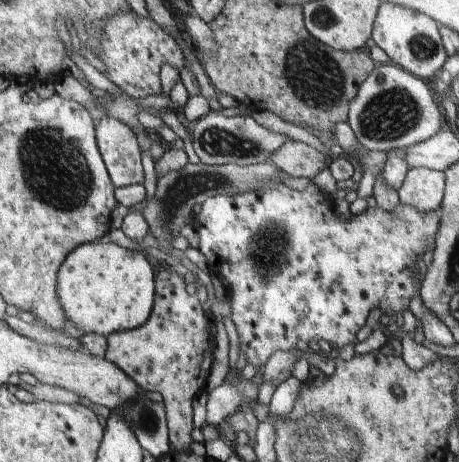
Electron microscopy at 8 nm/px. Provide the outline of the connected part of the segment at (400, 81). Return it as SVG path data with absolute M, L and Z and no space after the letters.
M392 62L377 64L376 70L359 85L355 98L348 103L345 122L364 149L385 153L426 141L442 126L440 110L434 104L428 86Z

